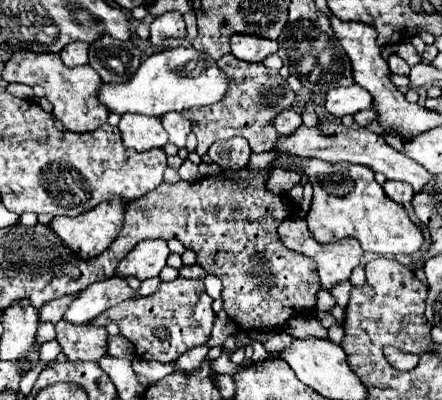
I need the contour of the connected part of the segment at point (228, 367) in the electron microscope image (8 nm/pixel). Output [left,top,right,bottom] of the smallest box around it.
[211,352,243,375]

